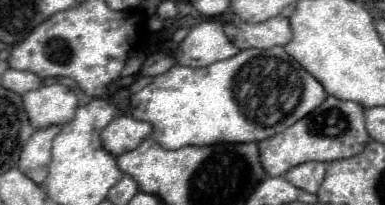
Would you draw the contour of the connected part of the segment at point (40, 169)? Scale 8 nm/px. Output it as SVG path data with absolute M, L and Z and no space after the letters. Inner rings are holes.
M52 126L52 128L42 128L36 130L28 142L24 144L22 152L20 152L20 160L18 160L18 168L20 172L24 172L30 180L34 180L36 184L42 184L46 180L48 174L48 162L50 162L50 148L52 148L52 140L56 138L56 134L60 132L60 126Z

